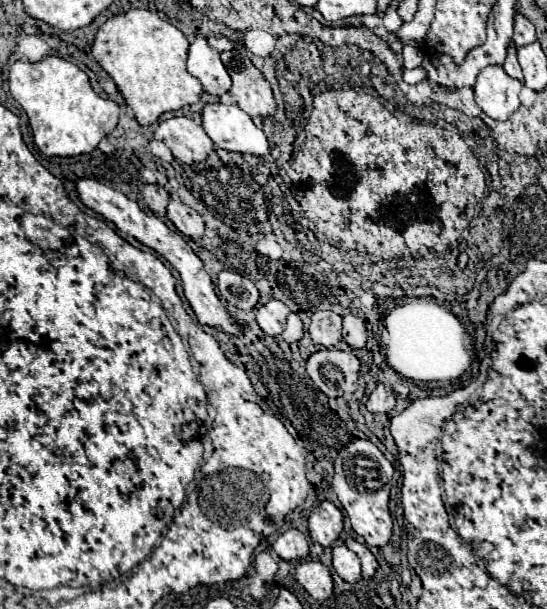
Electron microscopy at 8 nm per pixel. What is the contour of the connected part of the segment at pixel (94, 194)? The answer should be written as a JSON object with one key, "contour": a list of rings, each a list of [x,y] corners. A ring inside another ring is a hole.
{"contour":[[[82,177],[82,179],[76,179],[74,181],[74,187],[76,187],[76,193],[78,193],[78,199],[88,207],[92,209],[94,213],[102,215],[106,221],[114,223],[122,233],[126,233],[128,237],[134,237],[136,241],[140,241],[142,245],[154,249],[160,257],[164,257],[178,273],[180,273],[180,279],[182,279],[182,289],[184,289],[184,297],[186,301],[190,303],[192,311],[196,313],[198,321],[202,325],[208,325],[208,327],[214,327],[226,335],[232,335],[232,337],[242,337],[244,335],[244,323],[238,321],[234,315],[228,313],[228,309],[220,303],[218,295],[216,295],[216,289],[214,289],[214,283],[210,279],[210,275],[206,273],[202,261],[198,259],[198,255],[190,249],[190,245],[182,239],[182,235],[174,229],[170,231],[170,227],[160,219],[156,217],[154,213],[146,213],[140,209],[140,205],[132,199],[128,199],[126,195],[122,195],[120,191],[96,181],[96,179],[90,179],[90,177]]]}

